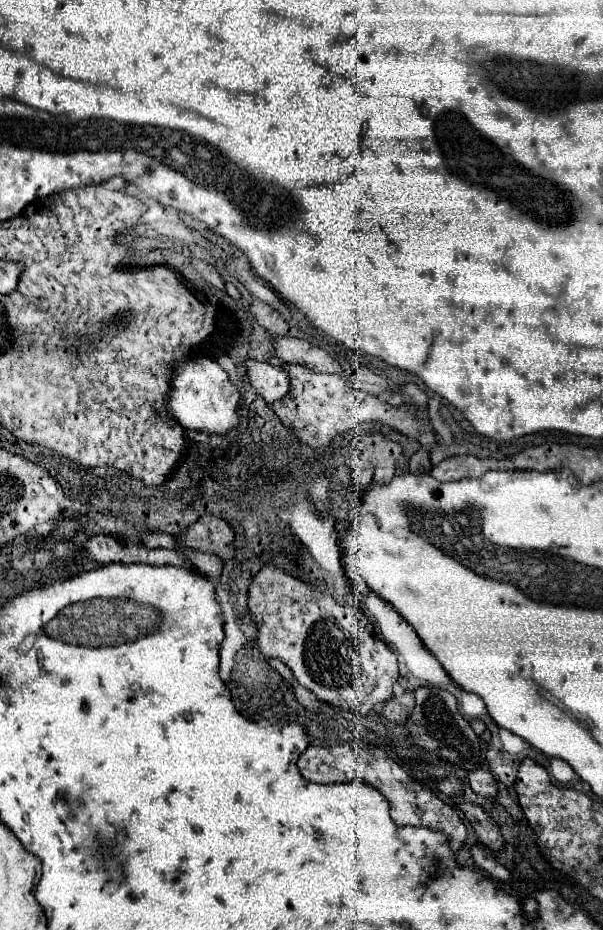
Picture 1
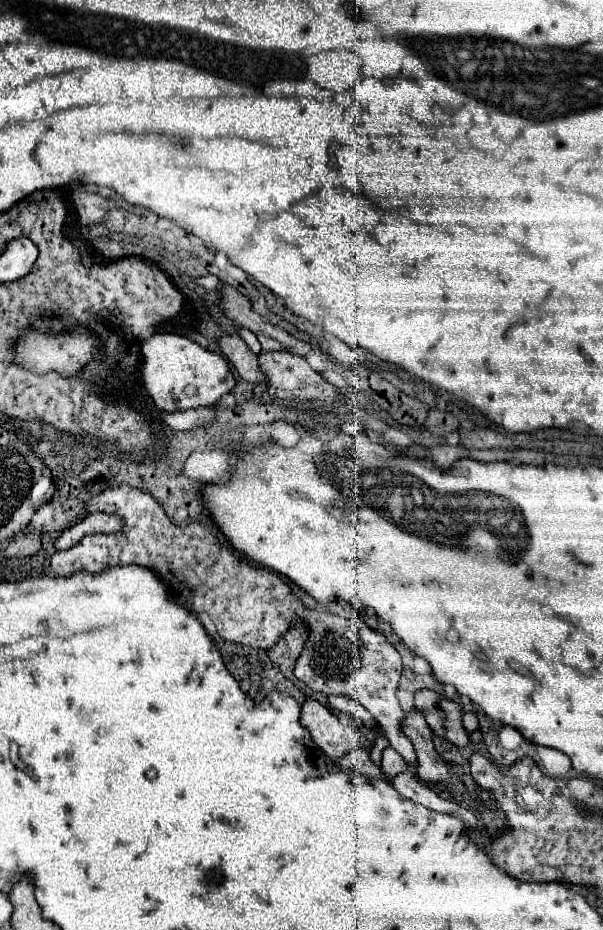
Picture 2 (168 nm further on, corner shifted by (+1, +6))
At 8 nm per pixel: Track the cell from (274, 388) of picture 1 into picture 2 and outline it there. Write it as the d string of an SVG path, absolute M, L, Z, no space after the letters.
M223 335L219 339L221 353L235 365L237 373L249 383L265 381L265 375L257 363L257 355L247 347L247 343L239 335Z

